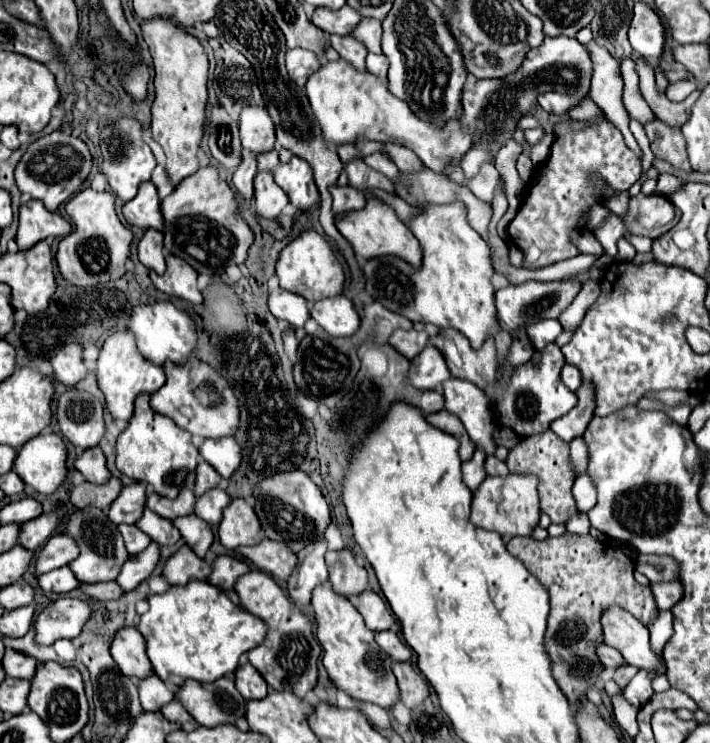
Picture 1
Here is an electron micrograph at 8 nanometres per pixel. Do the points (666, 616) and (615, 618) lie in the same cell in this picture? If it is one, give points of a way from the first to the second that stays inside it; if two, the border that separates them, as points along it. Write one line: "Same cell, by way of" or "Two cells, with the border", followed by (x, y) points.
Two cells, with the border (648, 627), (650, 647), (654, 650), (654, 653), (656, 653), (656, 655), (659, 657), (659, 662)

